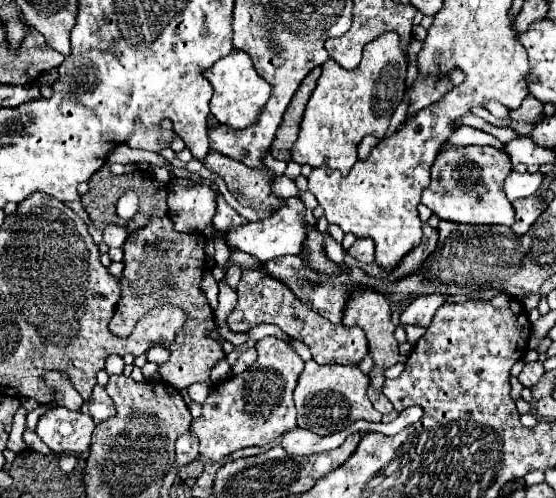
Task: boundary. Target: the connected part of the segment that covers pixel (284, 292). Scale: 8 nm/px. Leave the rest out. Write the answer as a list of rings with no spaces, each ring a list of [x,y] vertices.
[[[261,264],[243,268],[243,276],[237,284],[237,296],[237,306],[227,316],[227,326],[233,332],[247,332],[257,324],[277,324],[289,338],[307,344],[317,364],[357,366],[369,354],[365,332],[359,326],[349,328],[343,324],[331,324],[329,320],[313,312],[307,304],[303,304],[281,280],[267,274]]]

